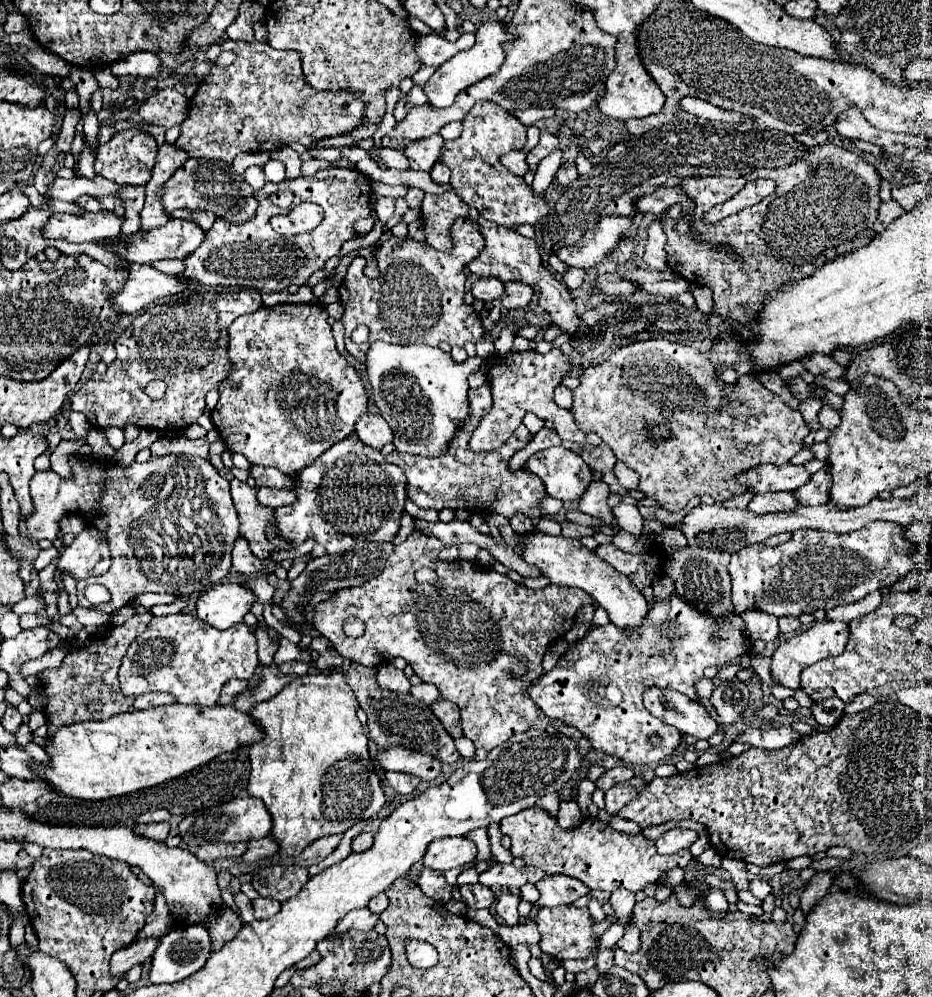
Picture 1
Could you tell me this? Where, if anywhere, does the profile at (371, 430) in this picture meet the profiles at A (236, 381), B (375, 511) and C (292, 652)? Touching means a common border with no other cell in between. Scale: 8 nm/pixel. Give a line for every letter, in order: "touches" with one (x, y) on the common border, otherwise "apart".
A: touches (358, 419)
B: touches (365, 443)
C: apart

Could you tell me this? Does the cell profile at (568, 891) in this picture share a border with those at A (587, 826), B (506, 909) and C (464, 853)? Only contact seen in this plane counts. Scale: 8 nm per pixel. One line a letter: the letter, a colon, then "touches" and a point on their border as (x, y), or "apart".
A: touches (571, 877)
B: apart
C: apart

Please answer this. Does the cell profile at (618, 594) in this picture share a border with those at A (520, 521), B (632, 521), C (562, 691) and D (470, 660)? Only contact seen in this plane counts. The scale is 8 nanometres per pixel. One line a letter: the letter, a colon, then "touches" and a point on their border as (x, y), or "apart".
A: touches (525, 531)
B: apart
C: touches (630, 628)
D: touches (575, 587)

